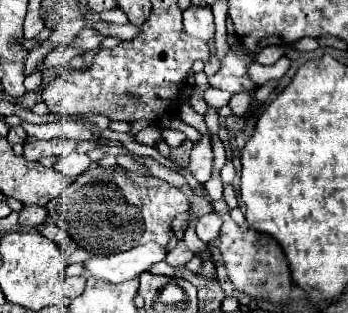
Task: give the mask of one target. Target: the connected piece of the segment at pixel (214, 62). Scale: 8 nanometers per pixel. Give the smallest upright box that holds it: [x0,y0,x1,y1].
[203,38,221,75]

